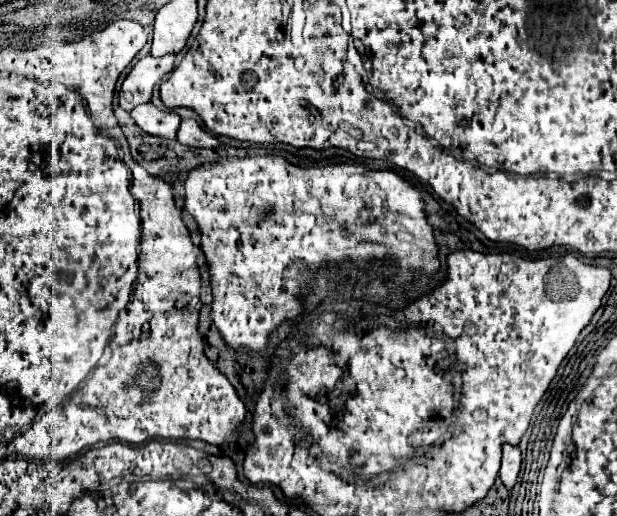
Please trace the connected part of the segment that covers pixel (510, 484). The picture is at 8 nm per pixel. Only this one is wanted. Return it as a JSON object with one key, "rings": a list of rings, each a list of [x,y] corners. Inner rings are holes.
{"rings":[[[504,446],[502,452],[502,466],[500,466],[500,480],[502,484],[512,490],[520,472],[520,464],[522,464],[522,456],[520,456],[520,448],[514,446]]]}

